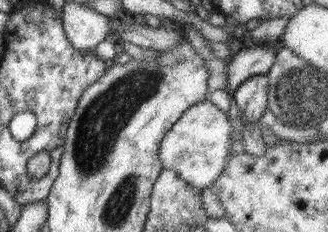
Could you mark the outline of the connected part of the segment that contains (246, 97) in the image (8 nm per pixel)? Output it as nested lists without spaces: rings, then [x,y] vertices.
[[[251,75],[233,96],[243,113],[245,124],[260,124],[261,115],[267,111],[268,76]]]

